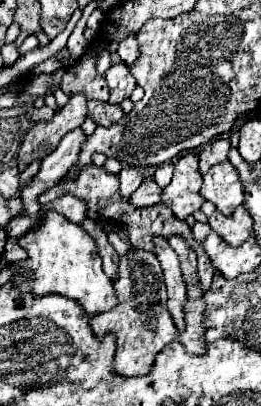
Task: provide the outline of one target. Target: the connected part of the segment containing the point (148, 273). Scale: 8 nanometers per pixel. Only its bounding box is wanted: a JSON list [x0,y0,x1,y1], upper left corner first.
[91,248,177,376]

